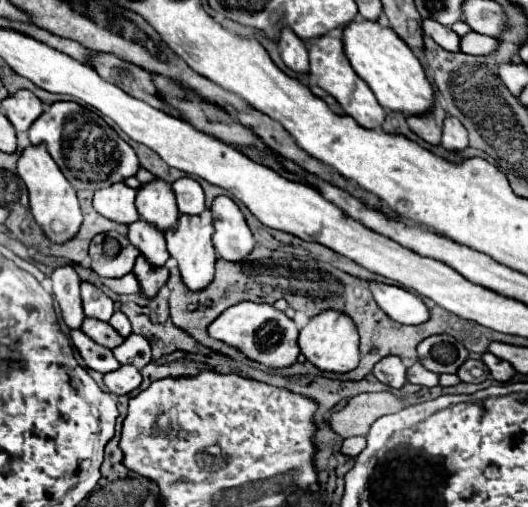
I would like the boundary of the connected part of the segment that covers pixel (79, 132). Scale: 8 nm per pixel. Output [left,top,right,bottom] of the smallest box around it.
[28,101,140,189]

